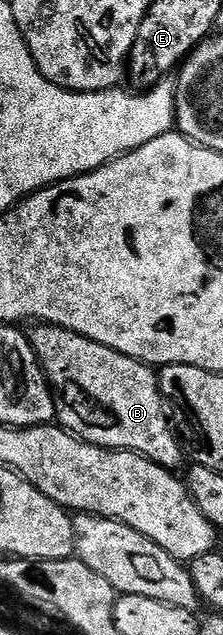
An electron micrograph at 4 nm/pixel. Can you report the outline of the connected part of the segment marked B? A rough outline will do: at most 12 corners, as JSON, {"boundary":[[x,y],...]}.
{"boundary":[[63,327],[28,338],[56,419],[178,469],[159,372]]}

